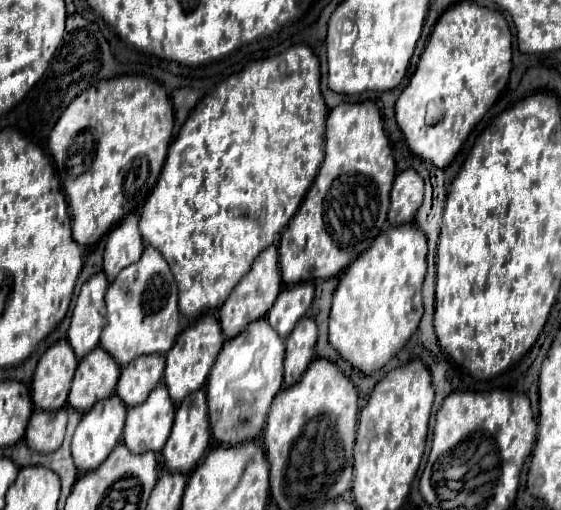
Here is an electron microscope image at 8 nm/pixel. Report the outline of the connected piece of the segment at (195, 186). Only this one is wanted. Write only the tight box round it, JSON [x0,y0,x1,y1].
[139,45,329,321]

